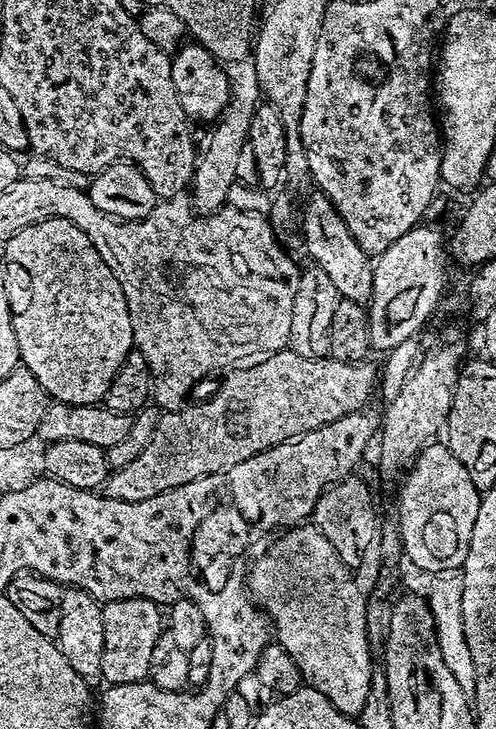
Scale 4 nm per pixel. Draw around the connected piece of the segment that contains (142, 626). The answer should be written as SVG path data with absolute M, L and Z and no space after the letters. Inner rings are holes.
M113 600L105 603L100 610L104 645L102 646L103 683L133 684L145 679L150 666L150 654L154 642L158 642L162 631L161 605L152 600Z

